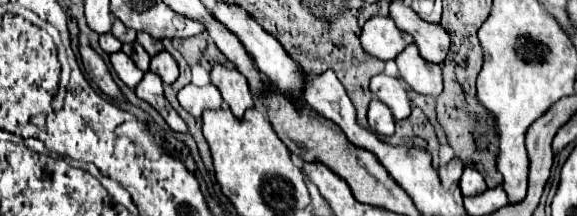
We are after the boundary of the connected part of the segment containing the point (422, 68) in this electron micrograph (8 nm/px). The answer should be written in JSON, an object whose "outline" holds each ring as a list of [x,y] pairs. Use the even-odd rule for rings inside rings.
{"outline":[[[409,45],[399,57],[395,59],[399,67],[401,79],[421,95],[439,95],[443,91],[443,77],[441,67],[431,65],[429,61],[423,61],[419,55],[419,49],[415,45]]]}

